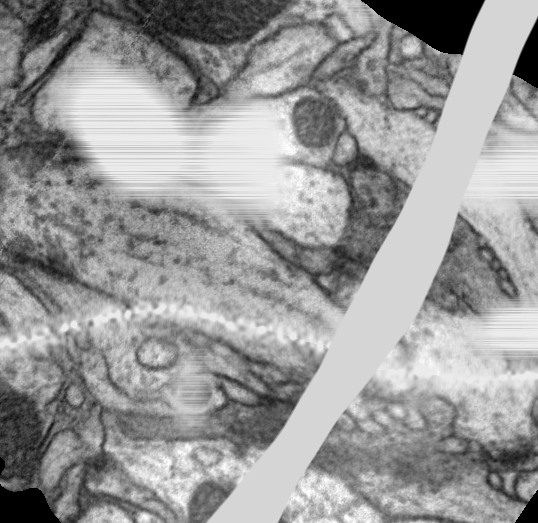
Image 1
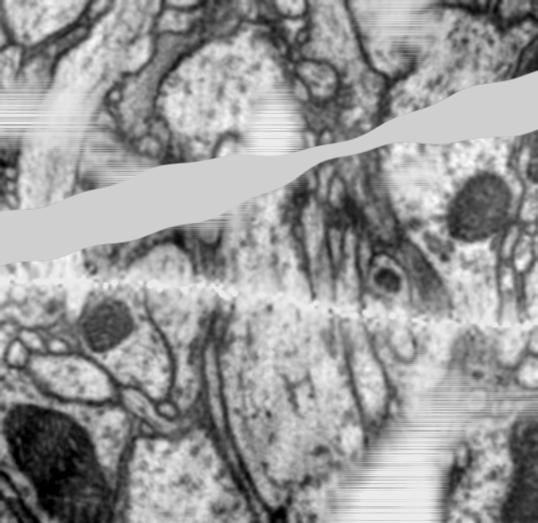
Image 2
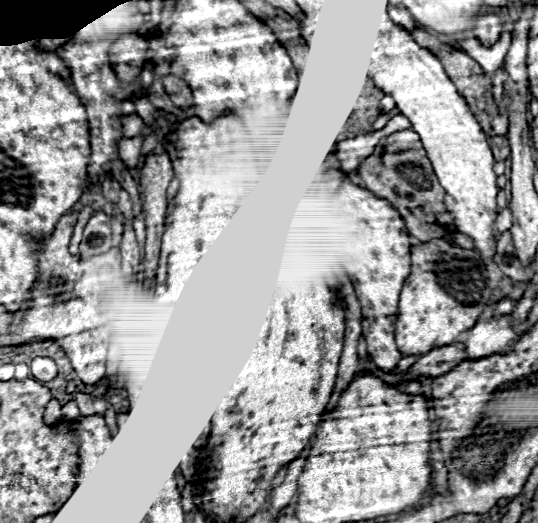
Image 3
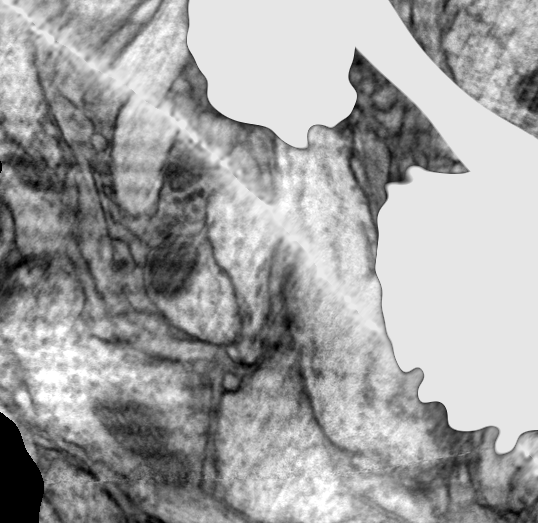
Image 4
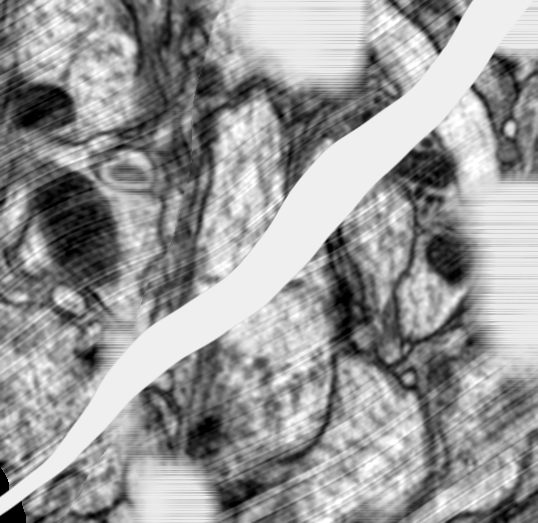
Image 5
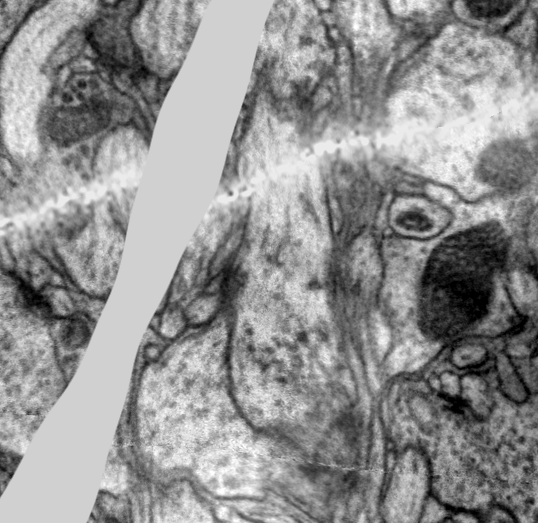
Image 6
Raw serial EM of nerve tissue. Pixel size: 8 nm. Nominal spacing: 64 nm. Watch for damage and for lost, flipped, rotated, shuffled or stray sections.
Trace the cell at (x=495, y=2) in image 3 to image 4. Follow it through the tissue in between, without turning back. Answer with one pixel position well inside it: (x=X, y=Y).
(x=51, y=8)

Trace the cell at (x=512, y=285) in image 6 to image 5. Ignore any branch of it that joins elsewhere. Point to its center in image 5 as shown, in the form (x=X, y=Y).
(x=12, y=217)

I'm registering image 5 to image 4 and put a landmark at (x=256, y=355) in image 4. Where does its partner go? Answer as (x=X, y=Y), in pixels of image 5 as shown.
(x=381, y=358)

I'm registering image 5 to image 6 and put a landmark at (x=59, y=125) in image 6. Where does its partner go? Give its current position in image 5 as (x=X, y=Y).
(x=440, y=168)

